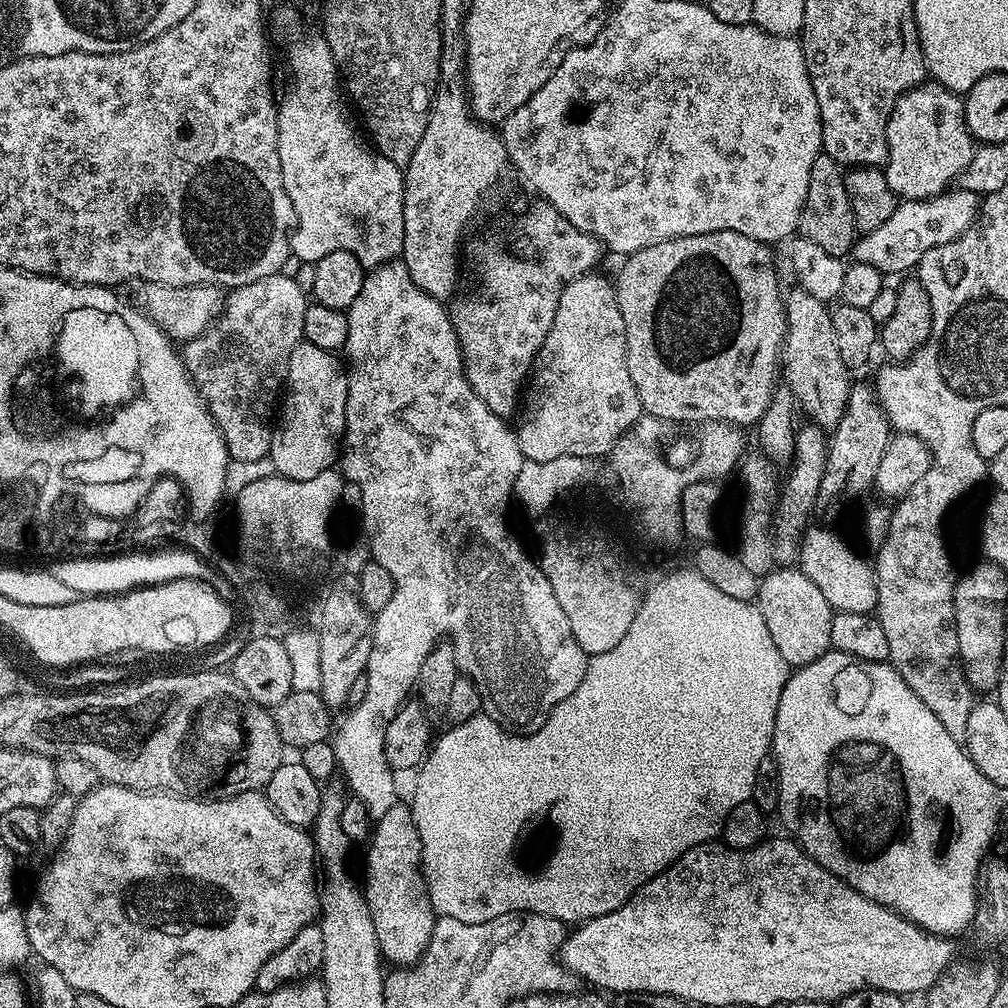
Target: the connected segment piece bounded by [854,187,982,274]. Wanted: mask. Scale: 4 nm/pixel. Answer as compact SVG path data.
M957 187L956 192L952 191L948 190L941 195L931 196L929 200L904 200L897 203L894 214L890 214L890 218L886 218L886 222L882 222L882 226L878 226L878 230L865 232L857 239L854 245L855 259L859 263L874 266L881 274L904 272L907 268L915 269L921 258L931 248L937 248L951 240L957 240L969 226L976 223L982 200L977 193L968 192L961 187Z

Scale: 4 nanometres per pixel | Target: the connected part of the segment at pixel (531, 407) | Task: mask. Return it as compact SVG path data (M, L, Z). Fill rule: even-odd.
M603 274L580 276L569 282L558 298L554 326L550 326L546 342L542 342L536 355L530 383L518 412L520 425L514 428L525 460L550 462L550 458L567 456L607 457L621 436L628 433L642 415L640 399L626 366L627 353L626 326L622 322L622 310L618 310L615 283Z

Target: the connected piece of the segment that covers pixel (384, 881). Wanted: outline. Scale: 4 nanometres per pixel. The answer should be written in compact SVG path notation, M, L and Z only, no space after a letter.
M404 802L390 806L390 810L386 810L386 814L375 821L368 846L368 877L362 880L362 887L364 896L368 899L370 914L374 918L374 930L378 934L380 951L385 961L393 960L393 965L411 966L426 950L438 919L437 909L428 893L428 881L424 879L422 871L424 847L418 834L418 826L412 817L411 807Z

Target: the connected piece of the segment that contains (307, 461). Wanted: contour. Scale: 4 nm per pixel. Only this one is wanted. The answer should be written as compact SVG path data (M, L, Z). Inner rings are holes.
M307 342L294 346L294 354L290 354L288 363L282 411L268 451L273 469L279 475L291 480L309 480L329 471L335 460L337 463L344 439L347 397L348 374L337 353Z

